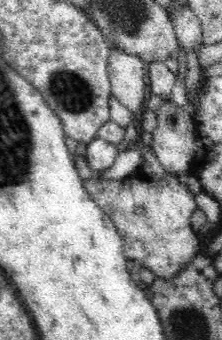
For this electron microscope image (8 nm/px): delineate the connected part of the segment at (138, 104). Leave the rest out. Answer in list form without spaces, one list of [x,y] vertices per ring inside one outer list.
[[[121,49],[109,51],[109,65],[107,75],[111,81],[113,97],[133,113],[133,119],[145,113],[147,97],[149,97],[149,83],[147,83],[147,63]]]

